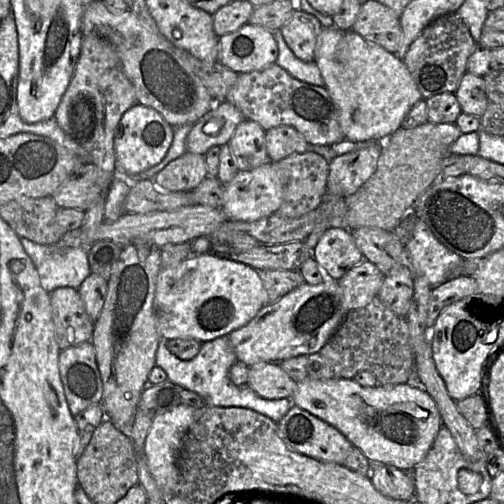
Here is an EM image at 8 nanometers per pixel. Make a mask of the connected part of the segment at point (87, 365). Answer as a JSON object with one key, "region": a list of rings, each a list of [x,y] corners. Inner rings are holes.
{"region":[[[91,341],[61,350],[58,367],[68,407],[73,416],[91,405],[102,404],[103,383],[96,362],[95,348]]]}

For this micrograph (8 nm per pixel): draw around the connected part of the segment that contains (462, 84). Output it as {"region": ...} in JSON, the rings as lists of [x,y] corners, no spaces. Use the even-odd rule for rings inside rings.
{"region":[[[466,72],[459,82],[455,96],[463,113],[481,117],[487,108],[486,83],[481,76]]]}

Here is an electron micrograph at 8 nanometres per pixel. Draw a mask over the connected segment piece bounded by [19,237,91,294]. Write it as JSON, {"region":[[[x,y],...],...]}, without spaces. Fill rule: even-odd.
{"region":[[[22,237],[19,241],[37,270],[41,286],[49,294],[58,287],[78,289],[91,273],[88,247],[37,244]]]}

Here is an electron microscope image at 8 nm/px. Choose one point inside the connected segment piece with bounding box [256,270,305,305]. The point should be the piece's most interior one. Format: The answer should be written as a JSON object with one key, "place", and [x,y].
{"place":[277,283]}

